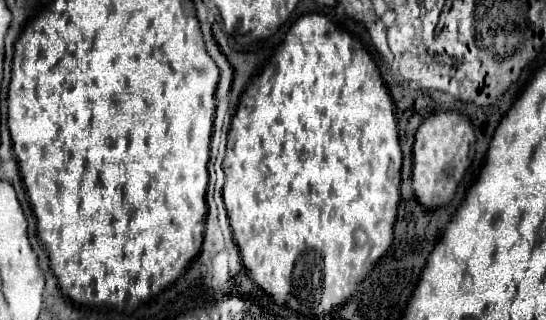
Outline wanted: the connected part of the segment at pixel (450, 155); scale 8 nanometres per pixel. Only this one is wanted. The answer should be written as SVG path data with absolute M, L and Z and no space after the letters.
M438 112L426 118L416 130L414 162L412 162L412 188L418 202L426 208L436 208L452 200L470 160L470 144L476 140L472 122L460 112Z

